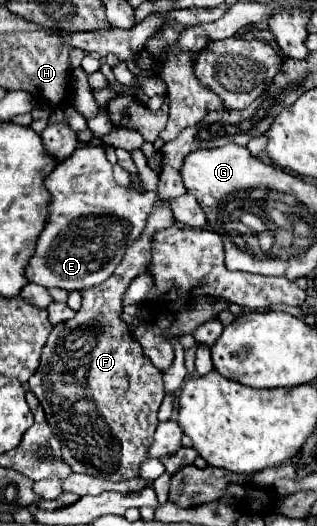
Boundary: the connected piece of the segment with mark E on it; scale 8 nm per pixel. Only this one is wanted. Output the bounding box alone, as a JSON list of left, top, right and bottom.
[25,148,159,292]

